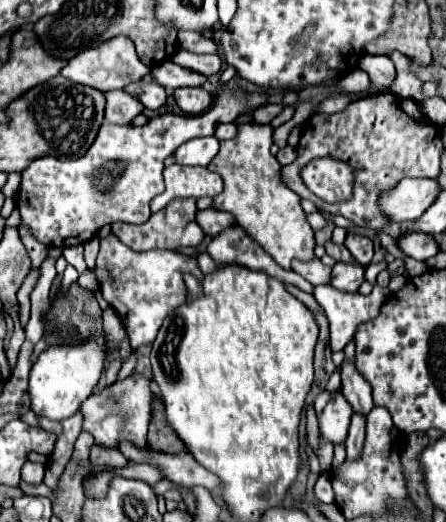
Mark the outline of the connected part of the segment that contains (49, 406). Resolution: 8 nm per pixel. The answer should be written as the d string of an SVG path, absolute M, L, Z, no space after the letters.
M91 339L83 345L49 347L33 363L29 373L29 397L31 409L37 417L47 417L51 421L63 421L75 415L81 403L93 393L105 361L105 343Z

